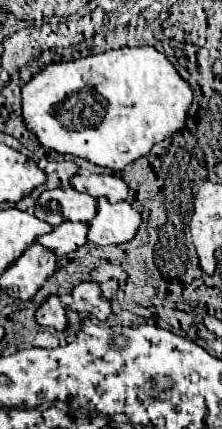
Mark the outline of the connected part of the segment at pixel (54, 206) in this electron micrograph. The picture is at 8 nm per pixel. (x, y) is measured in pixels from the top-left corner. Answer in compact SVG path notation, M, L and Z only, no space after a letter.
M72 186L46 190L40 194L34 214L36 218L58 226L60 222L90 222L96 216L96 198L90 194L82 194Z

